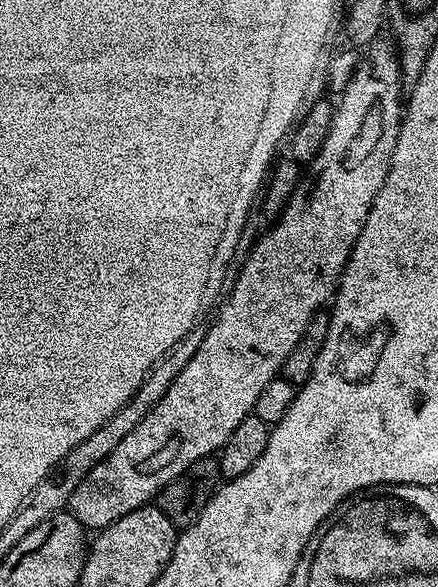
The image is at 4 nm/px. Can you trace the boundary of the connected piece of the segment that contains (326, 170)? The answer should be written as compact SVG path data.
M376 43L370 49L372 52L365 56L365 62L360 63L359 69L355 71L353 78L349 82L349 86L341 93L340 100L343 101L338 101L331 129L321 146L321 150L314 158L315 165L310 169L312 172L308 176L306 173L300 179L295 192L287 200L287 205L279 213L277 222L268 227L272 228L252 248L250 245L249 251L238 269L235 283L222 303L218 305L218 308L220 308L219 313L215 316L215 321L206 325L207 333L205 338L201 338L201 346L197 346L197 354L193 354L193 358L189 358L189 362L186 363L185 370L181 370L181 374L177 374L177 378L173 378L169 390L163 392L161 402L157 402L157 406L153 406L153 410L149 410L149 414L145 414L145 418L141 418L141 422L137 422L137 426L133 426L133 430L129 430L129 434L125 434L125 438L121 438L121 442L118 444L117 450L113 450L113 454L109 454L109 458L105 458L105 462L97 462L97 466L93 466L93 470L89 470L89 474L85 474L81 486L77 486L77 490L73 490L69 511L71 515L77 518L77 522L83 524L84 529L105 529L113 522L117 522L117 518L121 518L125 514L133 514L133 510L138 508L148 507L158 497L159 491L169 482L177 479L190 464L198 460L204 460L206 456L215 456L222 449L223 443L229 438L229 434L233 434L233 430L237 430L237 426L241 426L241 422L246 416L254 413L255 403L261 394L261 390L265 390L265 386L269 386L269 382L282 373L285 358L289 358L293 346L297 346L297 342L301 342L301 334L305 334L305 330L309 326L311 319L315 317L315 313L320 311L334 297L335 289L339 286L339 279L343 277L347 259L351 257L353 246L361 234L361 226L365 226L365 218L373 206L373 198L377 198L377 194L389 174L393 150L397 146L397 138L399 137L399 125L405 116L405 108L401 103L401 97L404 95L405 89L402 80L399 79L397 53L390 43L378 44Z

